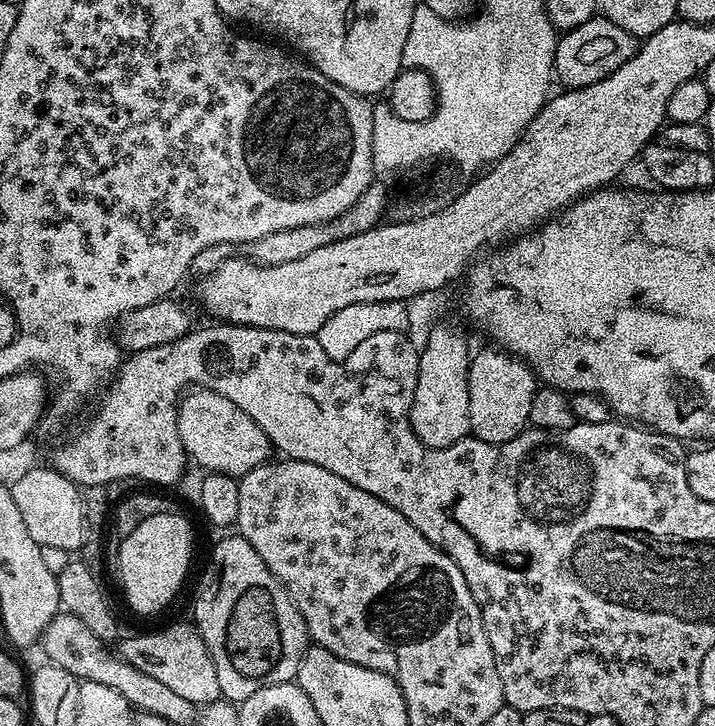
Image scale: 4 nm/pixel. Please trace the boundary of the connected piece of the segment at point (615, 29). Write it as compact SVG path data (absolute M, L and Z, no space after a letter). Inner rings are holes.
M602 14L582 22L582 26L567 29L556 41L556 67L554 76L564 83L565 89L585 88L618 70L638 51L637 37L631 36L622 26L614 26Z

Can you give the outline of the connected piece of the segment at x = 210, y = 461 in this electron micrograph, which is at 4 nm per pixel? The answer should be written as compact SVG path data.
M193 387L179 397L176 410L176 429L182 438L182 446L189 457L192 456L208 468L209 473L239 478L245 476L254 466L267 464L273 455L272 441L246 414L246 410L238 410L230 398L222 398L222 394L214 394L214 390Z

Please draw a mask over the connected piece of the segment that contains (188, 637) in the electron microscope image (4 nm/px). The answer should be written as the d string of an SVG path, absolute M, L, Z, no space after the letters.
M191 623L172 624L161 632L148 632L145 636L128 636L119 641L119 656L130 666L138 666L142 674L150 674L150 678L158 678L170 690L175 690L186 702L197 706L215 704L221 699L218 686L218 670L214 670L214 658L208 652L206 642L199 630Z

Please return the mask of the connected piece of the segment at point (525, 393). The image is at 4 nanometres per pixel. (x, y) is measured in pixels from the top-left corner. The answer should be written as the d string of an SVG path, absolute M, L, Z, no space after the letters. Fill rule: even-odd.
M499 347L484 348L471 357L468 366L470 432L476 439L491 444L510 442L529 427L530 402L538 387L538 377L525 360Z

